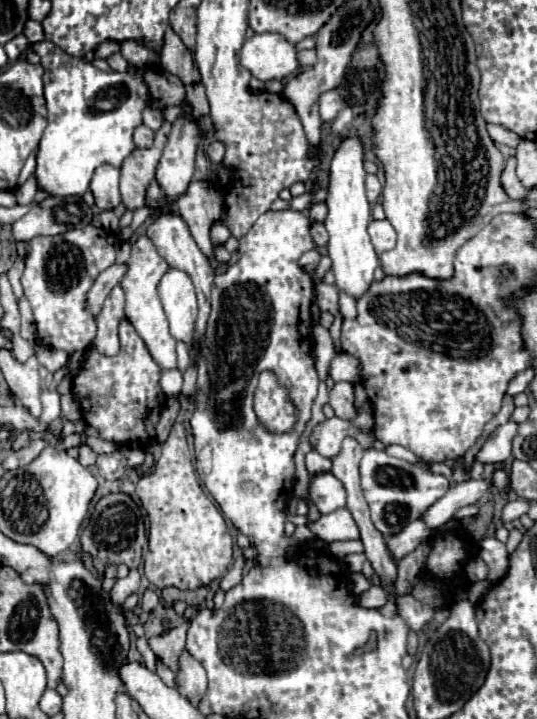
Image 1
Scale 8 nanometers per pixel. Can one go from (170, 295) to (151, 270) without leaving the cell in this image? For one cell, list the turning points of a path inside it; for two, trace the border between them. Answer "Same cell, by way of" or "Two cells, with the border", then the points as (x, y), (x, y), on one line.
Two cells, with the border (170, 267), (162, 275), (161, 281), (158, 283), (158, 297), (161, 299), (162, 307), (168, 320), (171, 336), (176, 341)

